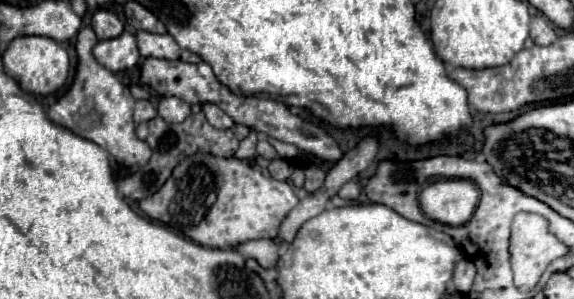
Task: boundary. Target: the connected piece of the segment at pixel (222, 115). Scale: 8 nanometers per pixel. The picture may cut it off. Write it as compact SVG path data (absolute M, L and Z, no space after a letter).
M206 104L206 106L202 106L202 110L204 110L206 120L208 120L210 126L214 126L214 128L218 128L218 130L226 130L226 128L232 128L232 126L234 126L232 118L230 118L226 112L222 112L218 106Z

